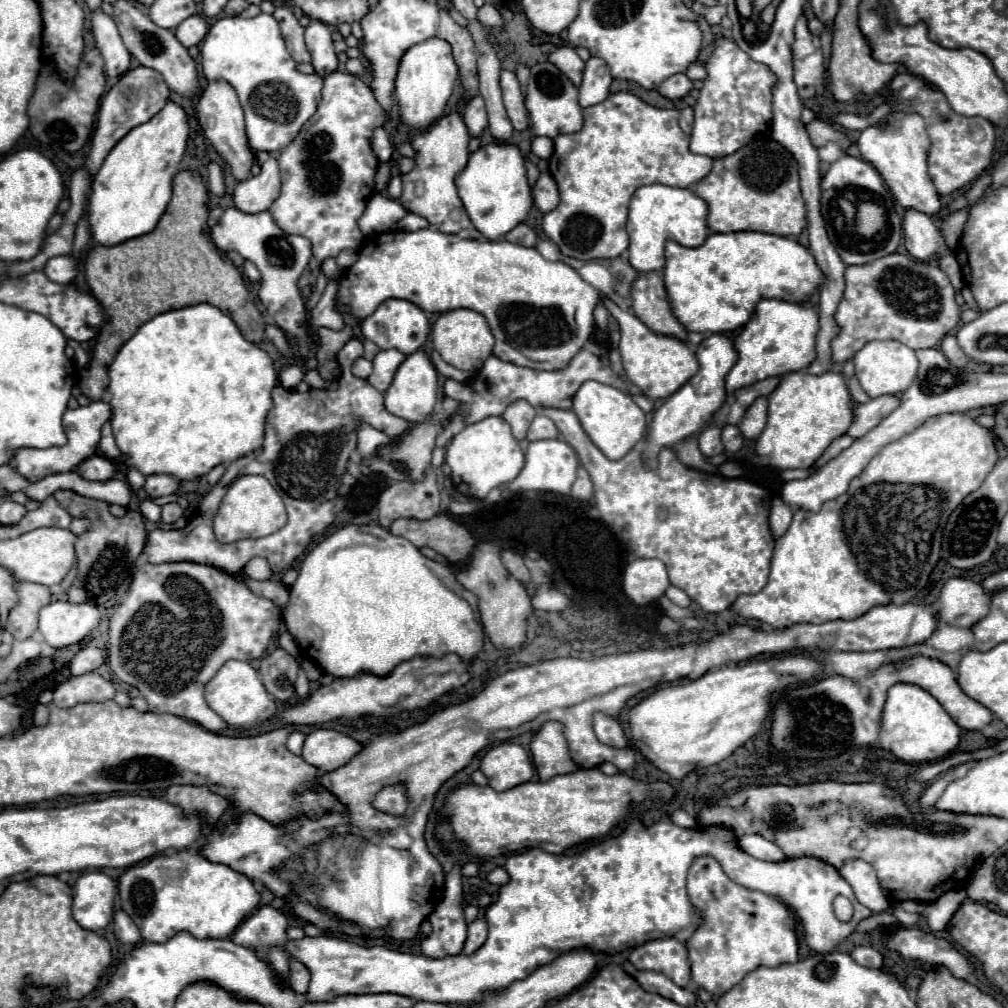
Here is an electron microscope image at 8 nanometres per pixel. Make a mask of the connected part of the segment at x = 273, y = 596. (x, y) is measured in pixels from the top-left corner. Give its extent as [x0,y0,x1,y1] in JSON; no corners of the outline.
[235,572,289,612]

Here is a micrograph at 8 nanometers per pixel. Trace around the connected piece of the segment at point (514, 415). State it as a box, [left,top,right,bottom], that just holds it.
[503,400,537,440]

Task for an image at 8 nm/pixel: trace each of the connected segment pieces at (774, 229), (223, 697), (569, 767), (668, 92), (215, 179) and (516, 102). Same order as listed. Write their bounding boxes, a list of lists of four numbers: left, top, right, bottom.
[[695,140,807,238],[205,660,277,728],[531,722,577,782],[659,74,691,100],[207,162,225,196],[499,70,527,132]]

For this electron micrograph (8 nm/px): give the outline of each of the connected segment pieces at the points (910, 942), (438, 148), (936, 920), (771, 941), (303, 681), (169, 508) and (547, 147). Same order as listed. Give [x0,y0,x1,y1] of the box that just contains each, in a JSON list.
[[885,928,975,978],[399,112,471,234],[897,888,967,930],[687,856,799,996],[295,658,309,700],[161,502,183,524],[533,136,553,158]]

